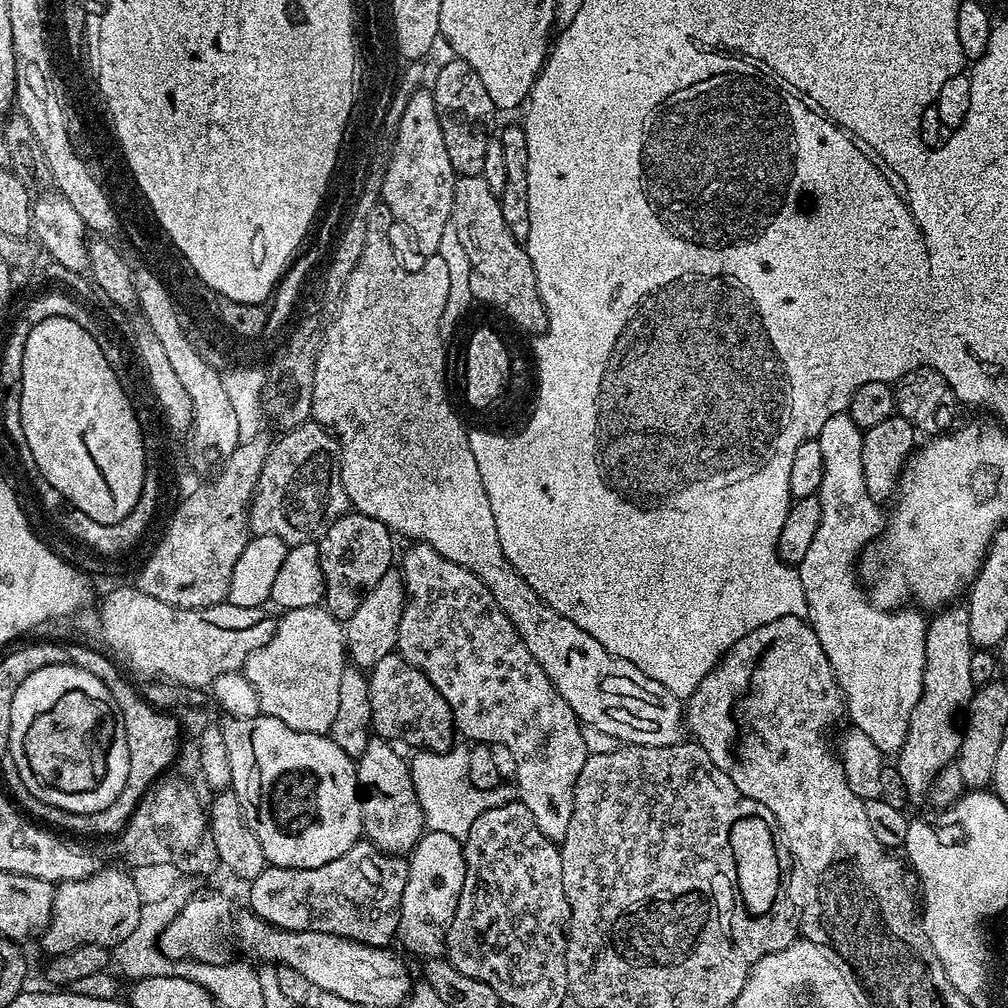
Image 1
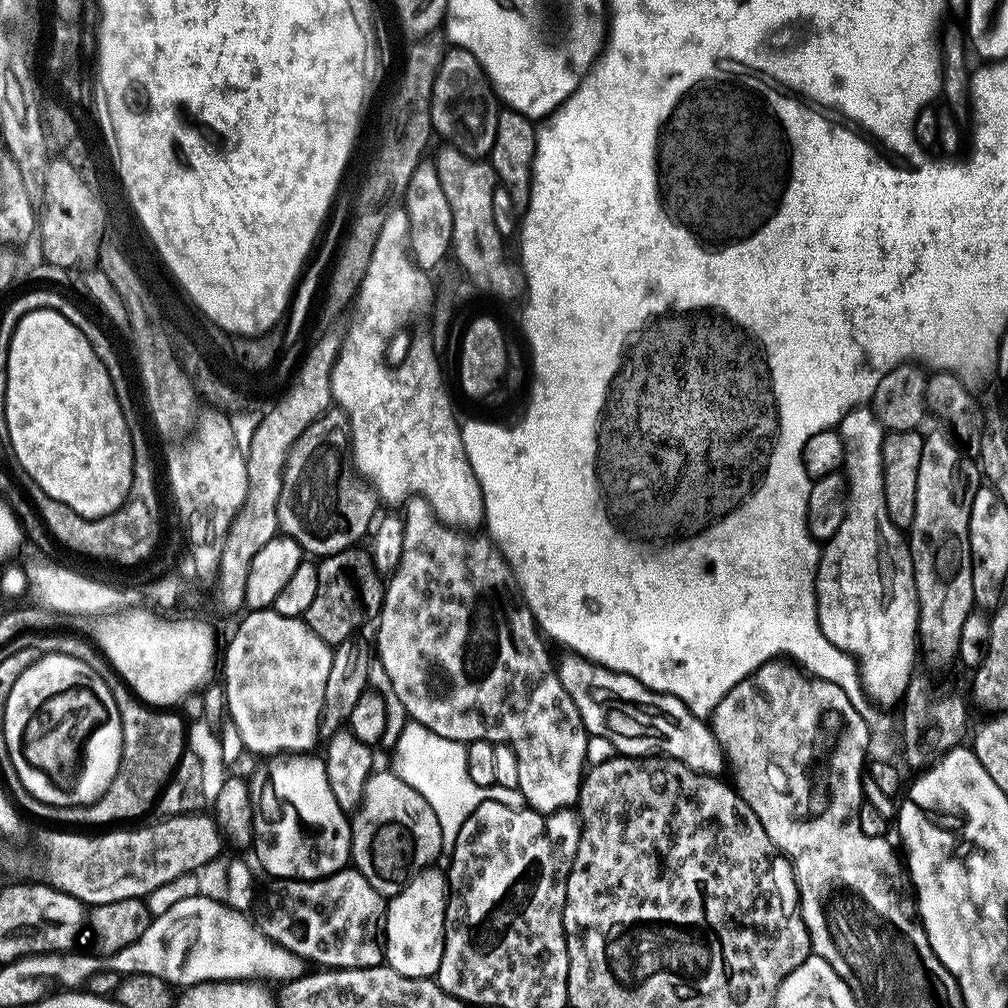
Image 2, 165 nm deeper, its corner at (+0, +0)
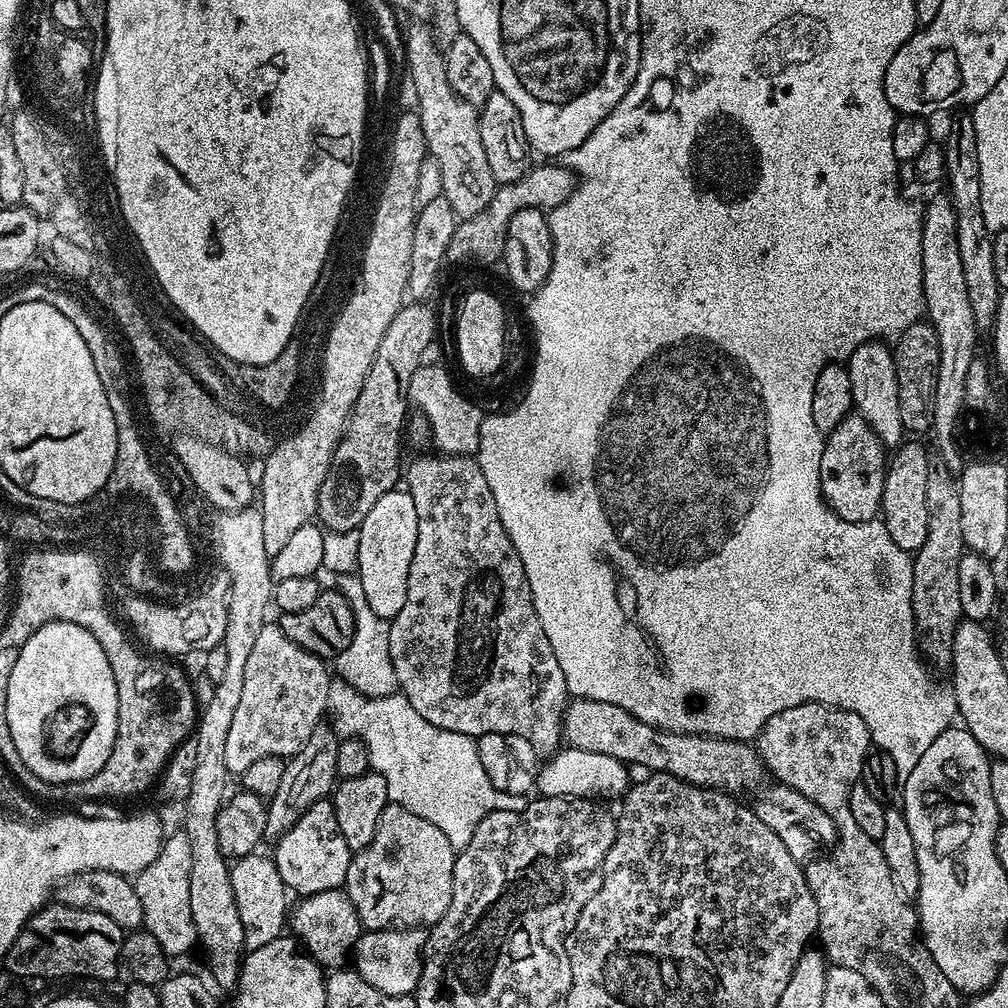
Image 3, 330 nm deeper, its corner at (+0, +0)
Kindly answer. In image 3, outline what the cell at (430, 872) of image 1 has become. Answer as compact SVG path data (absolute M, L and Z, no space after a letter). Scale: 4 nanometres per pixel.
M397 926L380 932L365 931L354 949L354 970L374 990L391 996L412 996L420 981L424 965L424 941L426 932L420 926Z

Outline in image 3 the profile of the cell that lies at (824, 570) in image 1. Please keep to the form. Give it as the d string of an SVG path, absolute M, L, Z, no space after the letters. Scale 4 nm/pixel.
M871 340L855 348L848 355L846 367L850 374L850 390L855 415L868 423L870 430L878 434L885 449L892 450L905 439L906 429L902 422L902 410L898 407L898 374L896 358L884 340Z

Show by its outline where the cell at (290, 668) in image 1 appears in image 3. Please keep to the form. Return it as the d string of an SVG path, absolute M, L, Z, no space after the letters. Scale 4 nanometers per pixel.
M265 623L262 634L258 634L254 646L250 649L250 658L246 662L246 674L242 678L242 698L238 702L238 711L234 714L234 722L230 722L230 734L226 737L226 770L230 774L242 774L246 766L252 765L258 758L267 756L283 756L291 758L301 752L314 734L314 726L325 719L328 707L328 691L333 677L321 657L312 652L302 650L282 634L279 623Z

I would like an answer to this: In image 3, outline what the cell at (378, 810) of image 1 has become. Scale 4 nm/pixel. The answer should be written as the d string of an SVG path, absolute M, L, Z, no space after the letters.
M389 802L382 810L382 818L378 818L378 830L374 830L370 846L353 855L343 891L354 902L360 923L369 932L397 926L431 926L450 906L455 861L450 838L434 822L426 822L426 818Z

